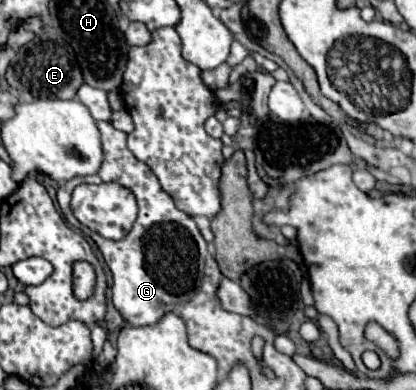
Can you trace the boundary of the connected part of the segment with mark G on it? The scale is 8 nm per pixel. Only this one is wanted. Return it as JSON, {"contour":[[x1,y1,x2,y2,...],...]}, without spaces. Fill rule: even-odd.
{"contour":[[98,122,100,134,102,134,102,150,104,150,104,162,100,170,94,176,84,178,72,178,64,182,58,192,58,204,64,214,64,218,80,228,86,236,90,236,96,246,100,248,112,276,112,302,116,310,122,314,124,320,128,320,134,326,146,326,154,324,162,314,174,310,180,312,182,304,194,298,194,292,198,290,206,258,208,258,208,244,202,238,196,222,192,216,186,216,180,208,176,208,174,200,170,200,170,194,158,184,158,178,146,164,142,164,126,146,126,132,116,130,110,122],[116,180,122,186,130,188,136,194,138,200,138,218,132,230,118,242,110,242,102,238,100,234,80,226,76,216,70,210,70,194,78,184,98,184,98,182,110,182]]}

